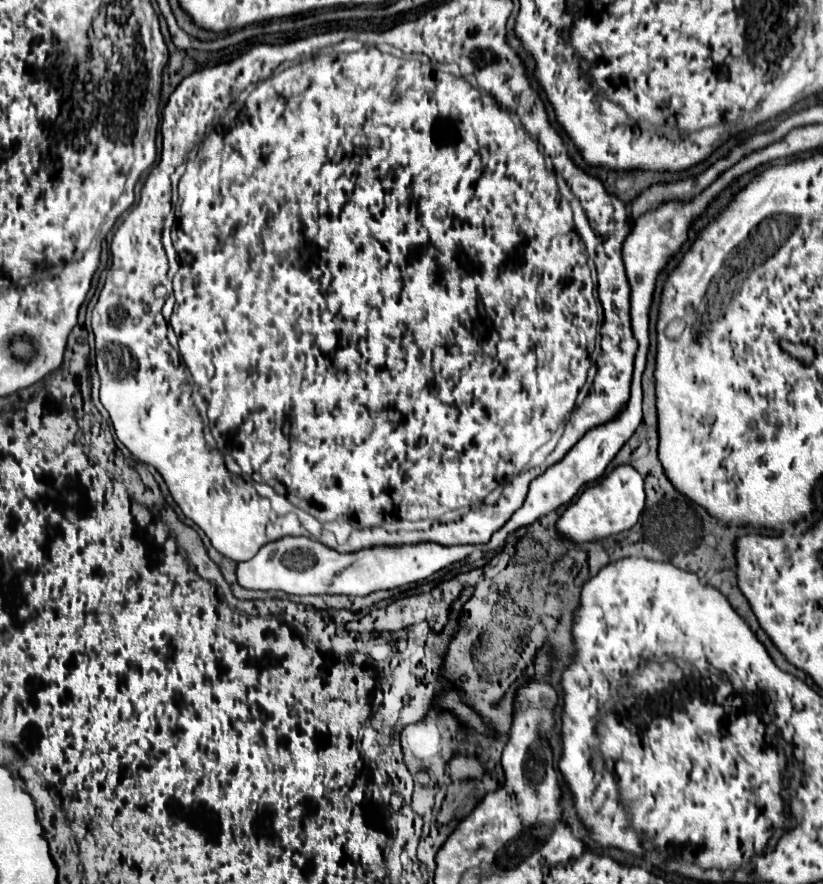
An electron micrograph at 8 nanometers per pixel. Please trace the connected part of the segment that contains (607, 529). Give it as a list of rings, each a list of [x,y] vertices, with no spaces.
[[[628,464],[614,468],[608,476],[604,476],[596,486],[586,488],[574,504],[566,508],[566,512],[560,516],[556,528],[560,536],[574,540],[574,542],[590,542],[598,538],[606,538],[610,534],[618,534],[622,530],[632,528],[640,512],[644,508],[644,480],[642,476]]]

